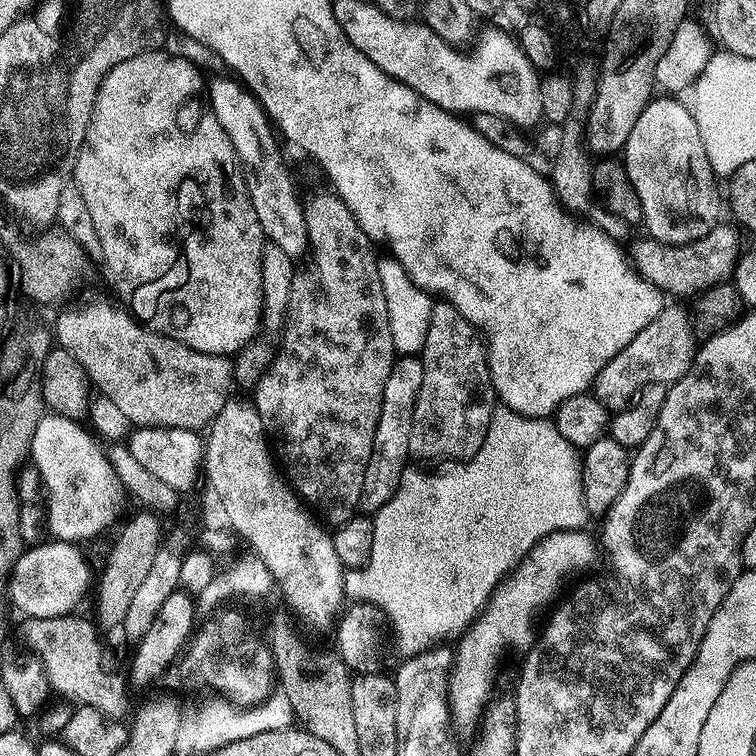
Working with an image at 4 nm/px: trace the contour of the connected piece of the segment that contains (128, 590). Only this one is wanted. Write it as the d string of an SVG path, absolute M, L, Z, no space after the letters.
M140 510L137 516L129 518L128 525L121 530L120 537L112 548L98 588L98 616L103 627L119 627L123 623L130 602L134 599L134 592L148 577L153 559L166 535L166 527L158 517L160 516L155 511Z

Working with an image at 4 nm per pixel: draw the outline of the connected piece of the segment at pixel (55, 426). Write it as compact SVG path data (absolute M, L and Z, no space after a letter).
M46 414L38 422L38 430L34 430L31 463L36 465L38 474L44 483L43 491L48 496L46 503L46 528L57 540L65 540L67 544L79 545L80 540L92 540L99 532L104 531L116 520L126 500L126 493L114 472L114 467L107 460L101 441L79 420L70 417Z

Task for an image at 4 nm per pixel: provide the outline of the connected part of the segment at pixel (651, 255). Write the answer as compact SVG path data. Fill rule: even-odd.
M717 222L710 234L689 244L663 244L651 238L643 239L634 241L626 248L631 267L635 268L643 280L650 282L669 297L694 298L702 290L733 275L738 247L736 248L735 234L724 222Z

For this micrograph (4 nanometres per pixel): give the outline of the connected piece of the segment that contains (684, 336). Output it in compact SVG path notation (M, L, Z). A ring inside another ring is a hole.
M665 305L658 317L640 330L596 375L592 394L609 411L627 408L646 385L670 386L684 377L692 368L697 347L698 340L693 334L689 313L678 306Z

